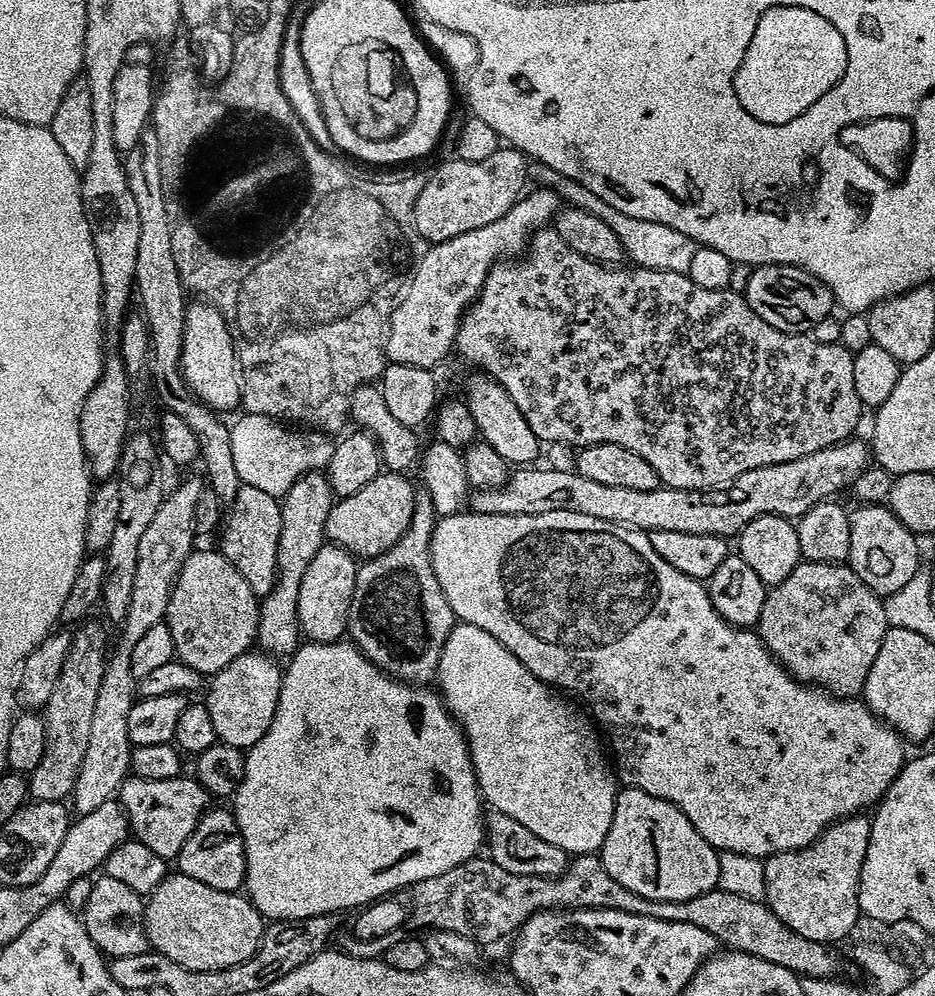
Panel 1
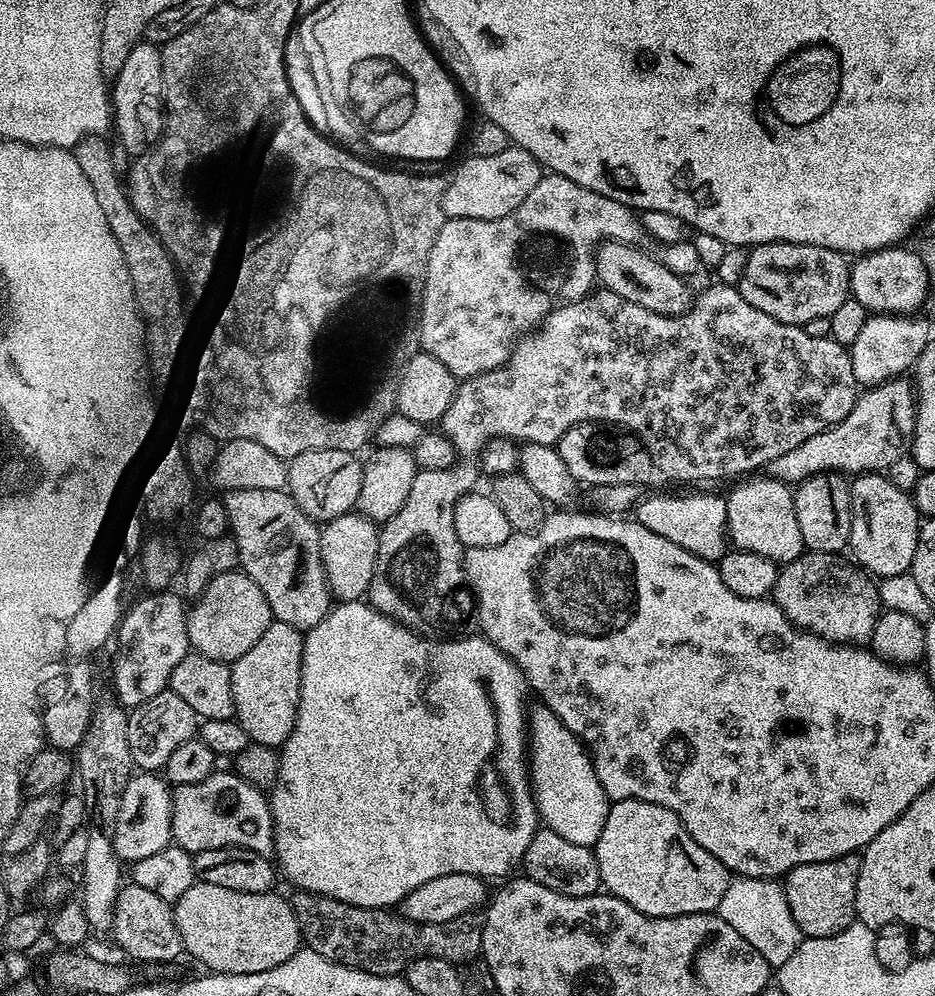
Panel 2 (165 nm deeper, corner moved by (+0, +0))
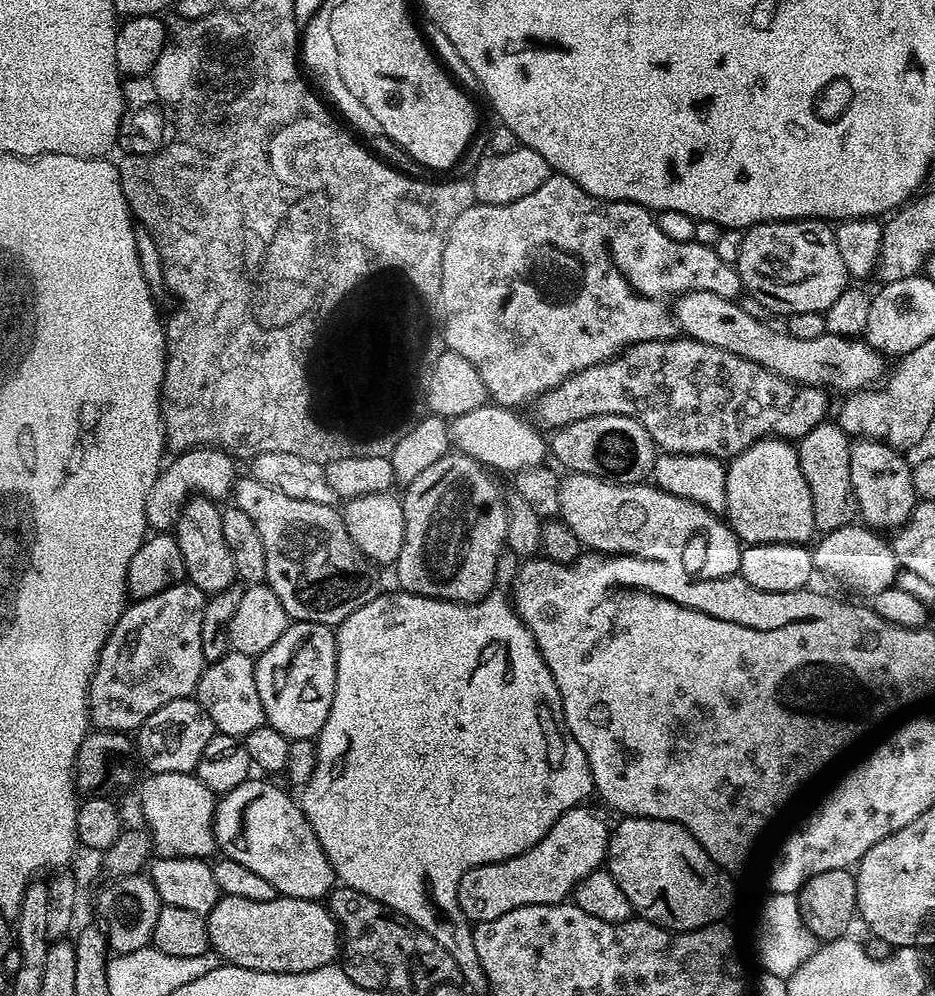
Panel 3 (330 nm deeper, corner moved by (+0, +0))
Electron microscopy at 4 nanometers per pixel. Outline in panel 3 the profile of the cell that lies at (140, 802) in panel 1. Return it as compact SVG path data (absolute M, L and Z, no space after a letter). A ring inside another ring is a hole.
M249 778L234 790L223 793L216 802L216 817L212 829L216 835L216 847L227 859L233 860L246 870L264 878L274 886L274 890L281 896L293 896L299 900L323 901L337 883L336 872L332 863L326 858L322 846L318 842L318 834L314 834L314 826L300 809L299 803L292 800L276 784L271 784L271 779Z

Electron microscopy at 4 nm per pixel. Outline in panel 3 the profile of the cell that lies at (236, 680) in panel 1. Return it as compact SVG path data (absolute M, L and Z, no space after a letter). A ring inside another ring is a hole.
M298 620L288 628L268 650L255 657L254 682L258 682L258 698L262 698L262 710L267 727L278 730L288 741L315 741L330 714L334 702L334 678L336 677L336 633L329 625Z

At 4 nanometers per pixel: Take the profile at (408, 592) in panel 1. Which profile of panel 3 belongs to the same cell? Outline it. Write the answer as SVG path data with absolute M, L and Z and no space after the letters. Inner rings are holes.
M452 450L406 485L402 492L406 534L402 554L398 554L394 565L396 580L400 583L397 585L403 591L435 600L453 600L456 604L472 604L493 591L492 583L498 575L496 563L508 539L508 505L495 478L474 458Z

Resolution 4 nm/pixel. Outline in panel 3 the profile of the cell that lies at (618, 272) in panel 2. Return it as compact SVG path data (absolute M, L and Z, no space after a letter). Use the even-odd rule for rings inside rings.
M694 290L693 292L683 292L681 296L675 297L670 311L674 317L674 324L680 328L685 337L698 342L706 342L708 346L718 346L720 350L726 350L730 354L738 354L774 374L778 374L787 380L793 380L796 384L815 384L817 386L827 386L833 393L847 394L858 392L861 388L871 388L885 375L886 357L884 353L871 348L868 341L863 338L853 338L850 336L829 336L827 334L799 340L792 337L787 330L771 328L768 324L763 324L756 316L751 316L742 305L736 304L735 299L727 296L720 296L716 292L706 290Z

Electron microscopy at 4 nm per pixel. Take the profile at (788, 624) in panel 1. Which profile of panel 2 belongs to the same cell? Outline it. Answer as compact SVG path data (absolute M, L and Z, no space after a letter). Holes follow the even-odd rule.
M804 551L798 558L794 558L794 562L783 565L777 571L776 585L771 599L780 607L782 614L786 614L788 621L797 628L802 628L805 632L813 632L816 636L823 636L833 644L864 646L871 641L876 620L882 611L878 584L863 568L847 559L844 561L844 558L843 555L835 552Z

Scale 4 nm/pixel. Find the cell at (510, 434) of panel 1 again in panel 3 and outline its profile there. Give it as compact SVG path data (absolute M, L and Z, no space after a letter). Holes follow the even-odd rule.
M568 472L561 479L559 519L577 535L585 548L609 556L641 556L647 560L675 561L684 552L682 567L689 576L701 580L713 580L723 576L735 576L740 571L742 541L717 513L698 506L686 498L662 491L651 482L615 484L613 480L594 478L590 474Z

